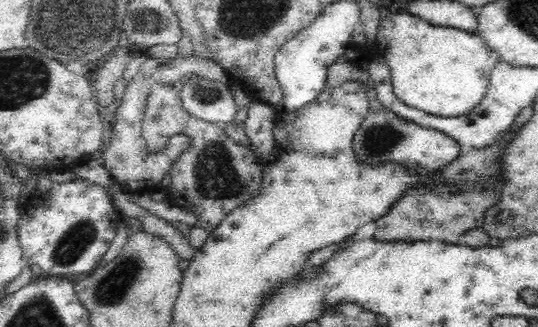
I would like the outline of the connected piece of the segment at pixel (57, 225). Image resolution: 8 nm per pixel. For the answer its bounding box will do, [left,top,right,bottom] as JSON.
[17,179,123,276]

